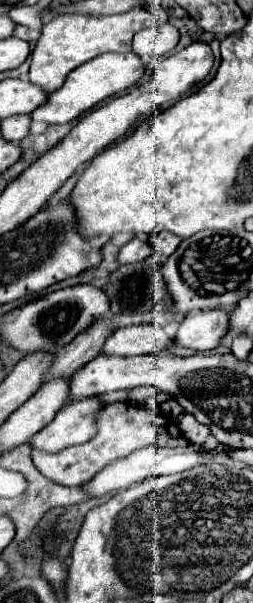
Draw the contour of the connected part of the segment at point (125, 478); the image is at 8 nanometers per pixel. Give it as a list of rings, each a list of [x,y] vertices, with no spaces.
[[[143,447],[135,453],[131,453],[129,457],[125,459],[117,459],[113,463],[109,463],[105,469],[101,469],[91,481],[87,481],[83,485],[83,491],[89,495],[89,497],[101,497],[109,491],[119,491],[119,489],[127,489],[135,483],[141,483],[149,477],[157,477],[157,475],[171,475],[171,473],[179,473],[183,469],[189,469],[193,465],[201,463],[201,459],[197,459],[197,451],[193,451],[193,447]]]

